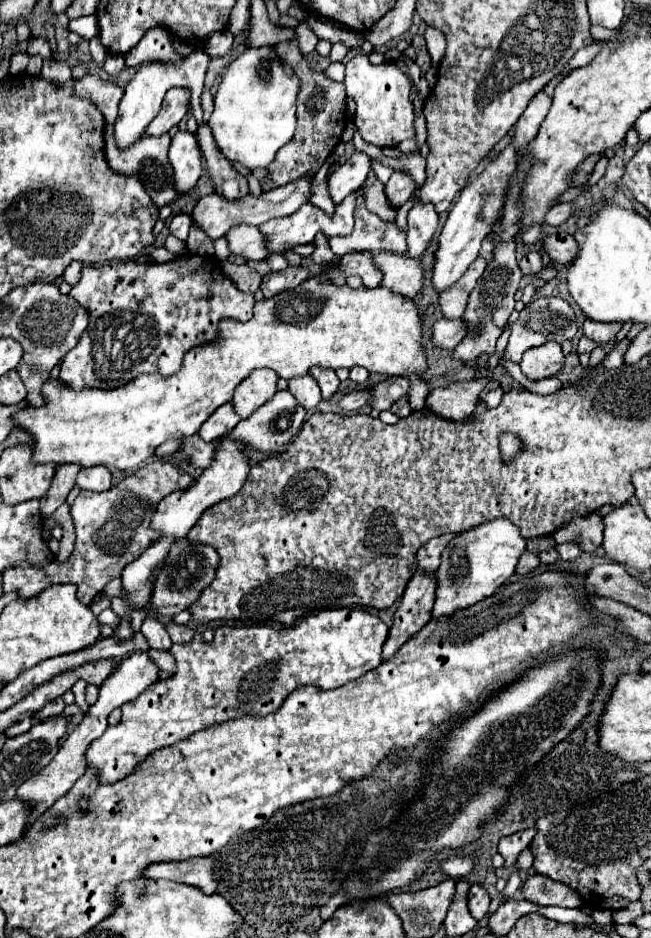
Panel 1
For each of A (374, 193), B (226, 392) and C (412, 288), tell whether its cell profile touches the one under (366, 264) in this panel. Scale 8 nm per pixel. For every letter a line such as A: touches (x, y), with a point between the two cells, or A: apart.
A: apart
B: touches (370, 288)
C: touches (377, 268)

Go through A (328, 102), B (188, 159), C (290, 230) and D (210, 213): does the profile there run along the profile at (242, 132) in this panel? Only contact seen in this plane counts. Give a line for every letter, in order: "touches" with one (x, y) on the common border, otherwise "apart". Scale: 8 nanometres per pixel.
A: touches (296, 102)
B: apart
C: apart
D: apart

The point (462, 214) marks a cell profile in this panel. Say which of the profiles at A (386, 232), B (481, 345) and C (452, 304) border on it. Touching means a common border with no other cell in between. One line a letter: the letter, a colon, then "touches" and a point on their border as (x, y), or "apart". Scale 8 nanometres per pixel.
A: apart
B: touches (502, 210)
C: touches (460, 278)

